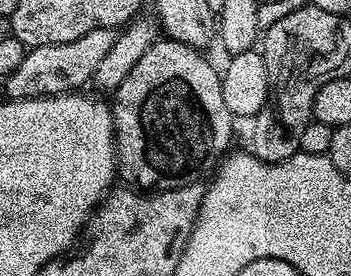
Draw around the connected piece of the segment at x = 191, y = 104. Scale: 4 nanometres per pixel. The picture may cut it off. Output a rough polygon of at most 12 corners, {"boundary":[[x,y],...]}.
{"boundary":[[157,40],[115,89],[117,173],[206,178],[233,118],[220,70]]}

